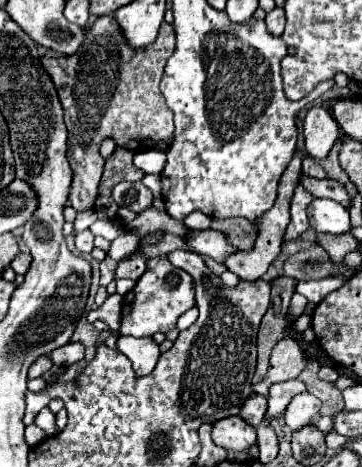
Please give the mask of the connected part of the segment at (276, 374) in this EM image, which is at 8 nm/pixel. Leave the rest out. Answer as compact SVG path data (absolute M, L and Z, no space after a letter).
M289 336L283 338L273 346L271 358L269 358L269 370L265 378L253 386L253 390L267 396L267 390L271 384L297 378L299 372L305 368L305 362L307 362L307 356L305 356L305 350L299 346L299 342Z

